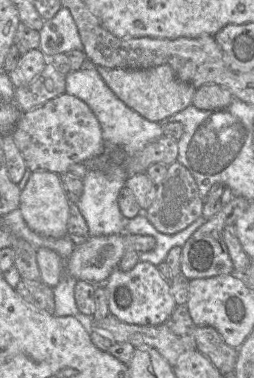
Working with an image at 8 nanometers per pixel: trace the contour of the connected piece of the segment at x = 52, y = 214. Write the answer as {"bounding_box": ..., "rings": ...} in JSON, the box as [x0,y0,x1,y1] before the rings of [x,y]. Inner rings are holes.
{"bounding_box":[19,170,70,238],"rings":[[[39,170],[31,173],[25,188],[21,191],[19,209],[31,230],[47,237],[61,238],[67,234],[70,205],[59,174]]]}

